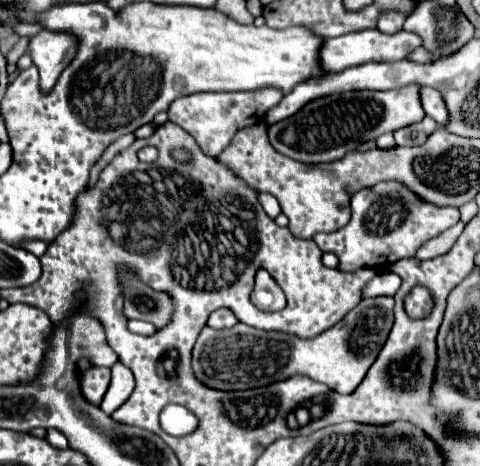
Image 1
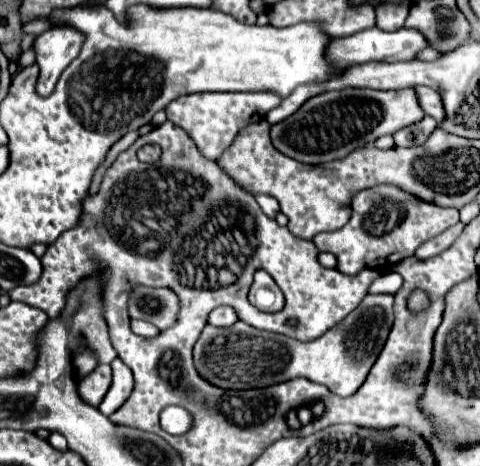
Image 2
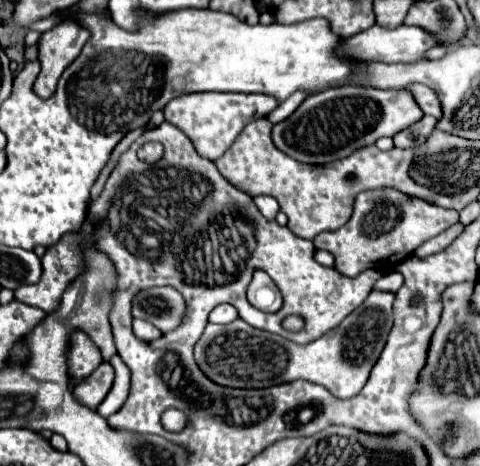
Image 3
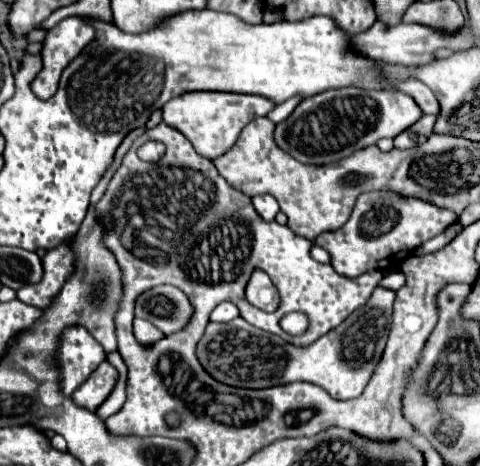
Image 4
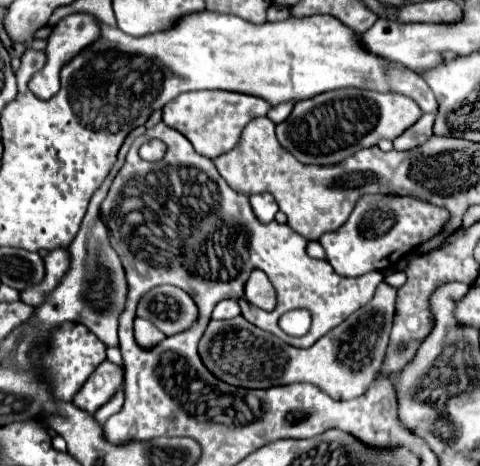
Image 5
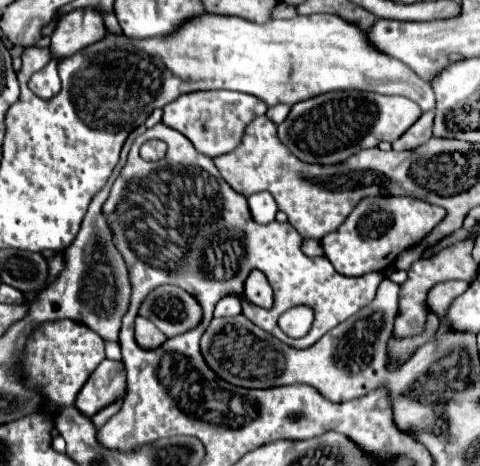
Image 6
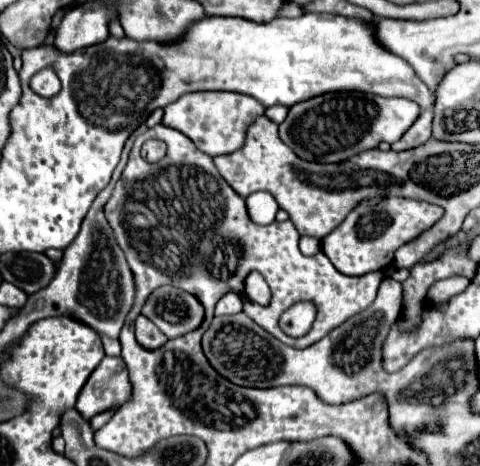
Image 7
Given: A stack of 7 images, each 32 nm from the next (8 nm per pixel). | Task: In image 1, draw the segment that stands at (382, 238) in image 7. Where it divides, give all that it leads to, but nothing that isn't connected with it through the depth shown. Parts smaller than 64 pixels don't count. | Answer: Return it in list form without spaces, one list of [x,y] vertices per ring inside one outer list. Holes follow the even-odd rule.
[[[380,182],[372,188],[364,188],[352,196],[350,222],[330,234],[316,234],[312,240],[322,252],[338,256],[338,268],[354,272],[358,268],[386,268],[402,258],[412,258],[416,250],[430,238],[442,234],[460,220],[460,212],[452,206],[440,208],[424,202],[414,192],[408,192],[402,184]]]

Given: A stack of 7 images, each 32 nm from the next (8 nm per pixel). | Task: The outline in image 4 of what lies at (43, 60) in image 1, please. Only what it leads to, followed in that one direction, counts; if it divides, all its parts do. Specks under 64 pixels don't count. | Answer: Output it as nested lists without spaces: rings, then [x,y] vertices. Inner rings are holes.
[[[68,16],[58,26],[48,30],[46,40],[44,40],[44,48],[42,48],[44,66],[30,84],[32,92],[42,100],[52,98],[56,94],[56,90],[58,90],[58,80],[60,80],[60,74],[62,74],[64,66],[68,66],[84,50],[84,46],[90,44],[94,38],[96,38],[96,30],[92,28],[92,22],[86,16]]]

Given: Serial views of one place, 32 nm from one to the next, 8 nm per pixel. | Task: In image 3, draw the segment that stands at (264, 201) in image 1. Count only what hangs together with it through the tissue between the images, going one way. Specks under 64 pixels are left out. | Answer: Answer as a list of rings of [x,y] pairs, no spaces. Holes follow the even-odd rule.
[[[256,196],[254,198],[254,204],[258,206],[258,210],[262,212],[262,216],[266,220],[274,220],[276,214],[278,214],[278,202],[272,198],[272,196]]]

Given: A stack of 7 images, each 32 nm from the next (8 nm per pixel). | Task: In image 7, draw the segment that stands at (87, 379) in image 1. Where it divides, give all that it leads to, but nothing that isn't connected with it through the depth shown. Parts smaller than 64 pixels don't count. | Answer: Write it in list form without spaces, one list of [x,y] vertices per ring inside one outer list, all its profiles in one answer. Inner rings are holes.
[[[104,356],[84,384],[76,410],[84,420],[106,410],[116,410],[132,398],[132,384],[122,356]]]

